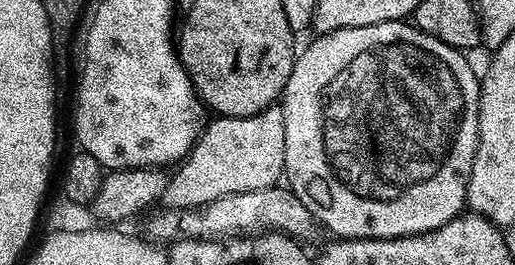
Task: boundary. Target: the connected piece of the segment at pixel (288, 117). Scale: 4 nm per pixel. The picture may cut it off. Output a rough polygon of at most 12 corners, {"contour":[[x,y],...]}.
{"contour":[[413,24],[319,34],[288,189],[339,239],[466,206],[480,78]]}

